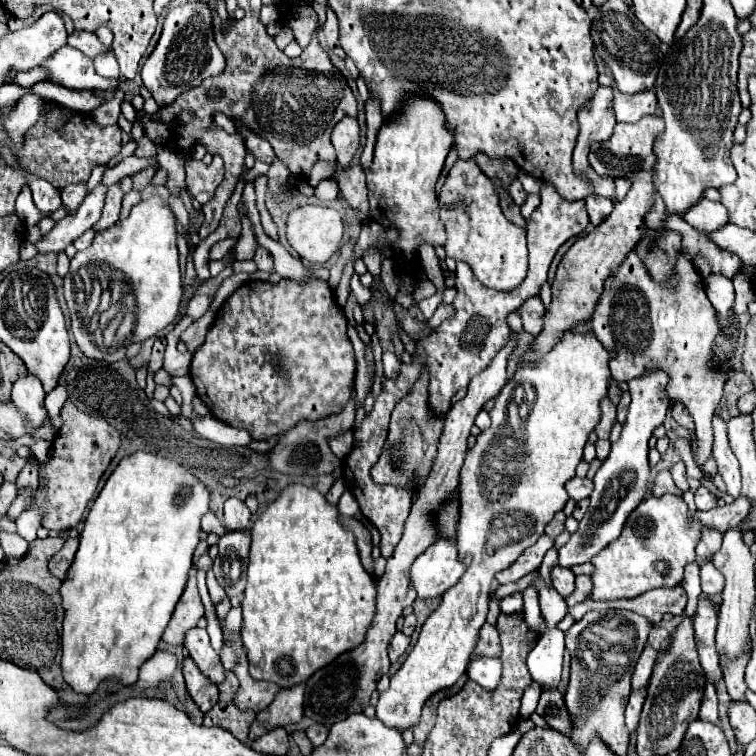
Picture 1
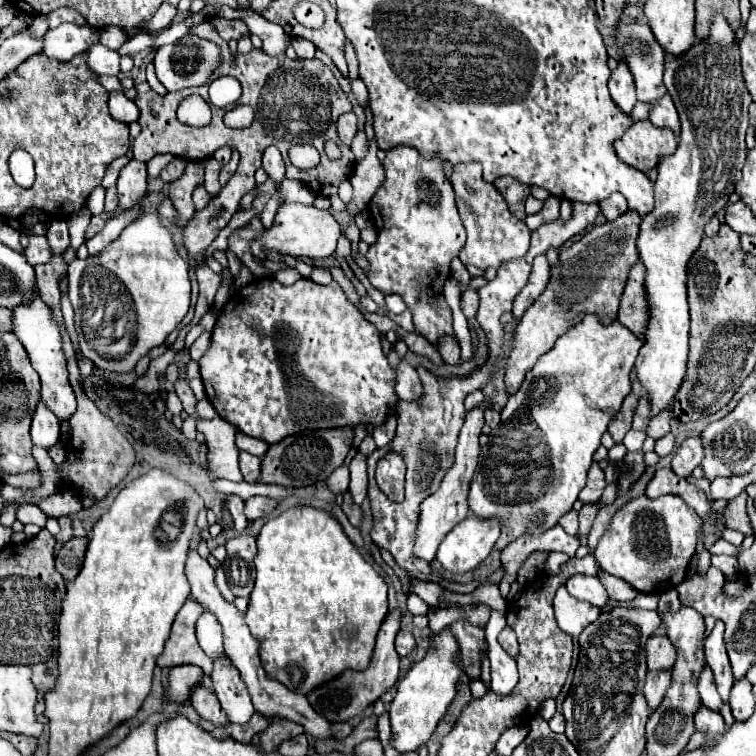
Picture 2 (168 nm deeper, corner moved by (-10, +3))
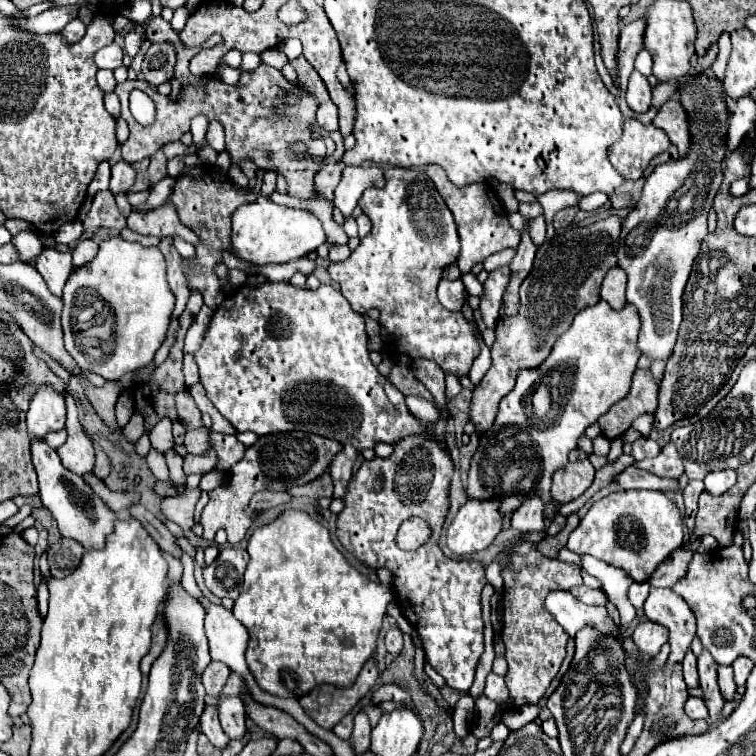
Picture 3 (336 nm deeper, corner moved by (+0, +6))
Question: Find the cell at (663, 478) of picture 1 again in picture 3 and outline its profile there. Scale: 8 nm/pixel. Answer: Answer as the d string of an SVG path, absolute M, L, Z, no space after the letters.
M627 467L613 481L619 483L623 489L653 489L653 491L671 489L671 491L679 493L679 483L677 481L657 479L655 475L649 475L647 471L641 471L641 469L635 469L635 467Z

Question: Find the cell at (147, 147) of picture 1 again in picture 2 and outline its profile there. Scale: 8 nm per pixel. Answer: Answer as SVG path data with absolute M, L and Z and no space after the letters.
M131 160L119 174L117 192L119 192L119 208L131 208L137 198L141 198L147 190L147 172L145 162Z

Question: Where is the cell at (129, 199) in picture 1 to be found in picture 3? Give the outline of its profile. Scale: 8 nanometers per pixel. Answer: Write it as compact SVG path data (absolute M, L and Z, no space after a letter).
M83 239L79 241L79 245L73 249L73 269L77 267L85 267L87 263L91 263L97 255L97 243L91 239Z

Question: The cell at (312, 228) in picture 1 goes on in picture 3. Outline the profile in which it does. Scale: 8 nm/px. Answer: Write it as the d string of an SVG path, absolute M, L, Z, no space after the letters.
M257 197L255 203L237 207L231 217L233 255L253 265L289 263L297 257L313 253L321 243L325 243L325 231L321 227L321 221L305 209L287 209L275 205L269 199Z

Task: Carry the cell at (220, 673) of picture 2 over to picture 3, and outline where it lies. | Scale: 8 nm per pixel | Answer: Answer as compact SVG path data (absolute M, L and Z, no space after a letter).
M219 697L219 699L221 699L219 719L225 735L229 739L243 739L247 733L247 725L245 725L245 709L241 699L237 697Z

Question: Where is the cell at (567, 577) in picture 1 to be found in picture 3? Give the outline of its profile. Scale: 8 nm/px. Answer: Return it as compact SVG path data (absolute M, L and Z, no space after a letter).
M585 585L575 587L575 589L571 591L571 595L573 595L575 599L579 599L581 603L585 603L585 605L605 605L605 603L607 603L607 595L605 595L601 589L589 589L589 587L585 587Z

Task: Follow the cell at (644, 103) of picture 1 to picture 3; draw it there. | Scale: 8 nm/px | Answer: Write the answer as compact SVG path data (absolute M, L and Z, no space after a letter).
M669 99L667 103L661 105L661 111L653 119L653 125L667 133L671 143L679 149L681 157L689 153L689 145L691 145L689 119L687 119L687 111L677 99Z

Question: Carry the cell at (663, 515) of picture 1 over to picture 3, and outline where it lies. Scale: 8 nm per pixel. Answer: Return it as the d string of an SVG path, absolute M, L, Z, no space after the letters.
M619 491L619 493L611 493L595 501L587 509L587 513L579 521L579 527L569 535L569 541L565 547L577 555L593 555L595 559L615 565L623 569L633 581L643 583L651 577L657 565L669 557L671 551L683 545L683 533L685 533L683 515L677 509L677 505L671 499L667 499L665 493L661 491Z

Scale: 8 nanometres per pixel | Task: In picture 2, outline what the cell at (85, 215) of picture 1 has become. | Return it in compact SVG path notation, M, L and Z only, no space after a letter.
M31 234L29 246L25 248L25 258L27 258L27 262L31 262L31 266L47 264L47 262L51 260L51 256L53 256L53 252L51 252L51 248L49 248L47 236Z

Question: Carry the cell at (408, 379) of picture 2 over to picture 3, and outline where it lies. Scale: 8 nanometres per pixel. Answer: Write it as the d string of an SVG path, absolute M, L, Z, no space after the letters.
M415 395L407 397L407 407L423 423L437 423L439 421L441 413L437 411L437 407L431 401L427 401L423 397L415 397Z

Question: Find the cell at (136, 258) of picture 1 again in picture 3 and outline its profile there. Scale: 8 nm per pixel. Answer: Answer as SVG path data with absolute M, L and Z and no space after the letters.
M111 237L99 245L99 253L89 267L81 267L81 271L71 273L63 289L63 303L65 311L61 321L65 331L65 349L69 355L73 355L81 369L101 375L107 381L117 381L121 375L151 363L165 339L173 311L173 293L165 279L165 257L155 247L145 249L139 243Z

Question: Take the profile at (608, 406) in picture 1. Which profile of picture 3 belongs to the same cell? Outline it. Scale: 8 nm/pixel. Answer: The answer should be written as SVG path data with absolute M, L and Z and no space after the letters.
M637 369L633 375L631 391L625 399L615 403L609 413L601 415L597 421L601 425L601 431L607 439L621 437L643 413L655 413L657 409L657 383L649 369Z

